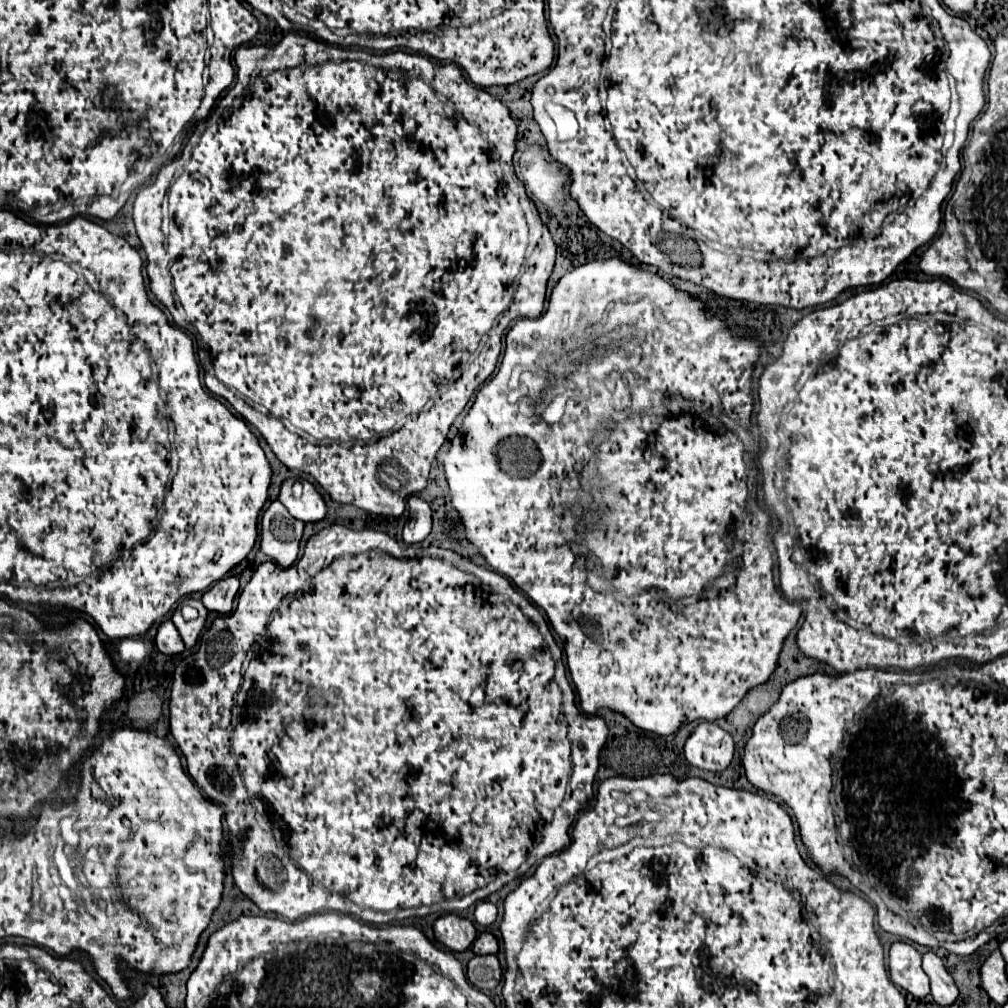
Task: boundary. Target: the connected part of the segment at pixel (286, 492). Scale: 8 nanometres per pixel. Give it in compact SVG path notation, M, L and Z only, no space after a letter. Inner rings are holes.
M292 478L282 482L278 500L286 506L286 510L296 520L302 520L302 522L318 522L318 520L322 520L326 516L326 504L324 504L322 496L316 492L316 488L308 480L302 480L304 492L302 492L300 498L294 498L292 496L292 482L294 482Z

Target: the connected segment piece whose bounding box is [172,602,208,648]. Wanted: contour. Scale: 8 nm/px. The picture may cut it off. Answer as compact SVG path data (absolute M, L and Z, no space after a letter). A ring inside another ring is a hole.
M198 602L198 604L192 604L192 606L200 612L196 620L184 620L178 608L176 608L176 612L172 614L172 622L174 622L174 626L178 628L178 632L180 632L182 640L184 640L184 644L186 644L186 648L192 648L192 646L196 644L198 634L200 634L200 630L204 628L206 614L208 614L208 610L204 608L204 604L200 604L200 602Z

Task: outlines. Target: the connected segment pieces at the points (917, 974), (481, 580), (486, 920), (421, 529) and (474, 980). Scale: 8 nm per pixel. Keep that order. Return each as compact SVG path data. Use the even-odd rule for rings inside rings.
M894 942L888 954L892 982L908 990L914 998L924 998L930 992L930 982L920 966L920 960L922 954L908 942Z
M332 524L306 542L304 556L290 568L280 568L274 562L260 564L240 592L236 610L216 616L202 632L196 652L176 666L170 694L170 734L186 758L186 768L192 780L210 800L228 806L228 830L242 842L242 846L228 846L232 876L240 892L262 912L298 920L306 914L340 910L342 914L372 924L398 922L410 918L410 912L412 916L460 912L460 906L470 906L476 898L482 900L482 896L474 894L488 888L488 884L496 882L498 886L504 886L508 880L502 878L506 878L506 874L518 874L528 854L540 852L542 860L569 846L569 828L578 812L586 810L594 798L593 784L600 766L600 750L608 738L608 724L602 716L582 714L574 704L574 690L564 670L558 670L556 682L554 658L544 636L508 596L502 596L500 590L496 590L498 578L504 576L492 574L492 570L476 566L450 550L436 546L418 548L416 559L416 556L406 556L406 550L385 532L372 528L352 530L342 524ZM540 822L548 824L542 826L542 838L538 838L538 846L534 846Z
M480 902L476 906L476 912L474 912L474 918L480 926L490 926L494 920L496 920L496 906L492 902Z
M410 496L408 498L408 510L410 510L410 518L404 524L402 538L404 538L406 544L416 544L416 542L422 542L430 534L432 510L418 496Z
M474 956L468 962L466 976L470 984L482 992L494 990L502 980L502 966L496 956Z

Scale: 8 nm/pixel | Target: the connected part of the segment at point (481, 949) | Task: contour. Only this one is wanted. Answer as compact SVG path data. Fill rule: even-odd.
M482 932L472 944L474 954L498 954L498 940L490 932Z

